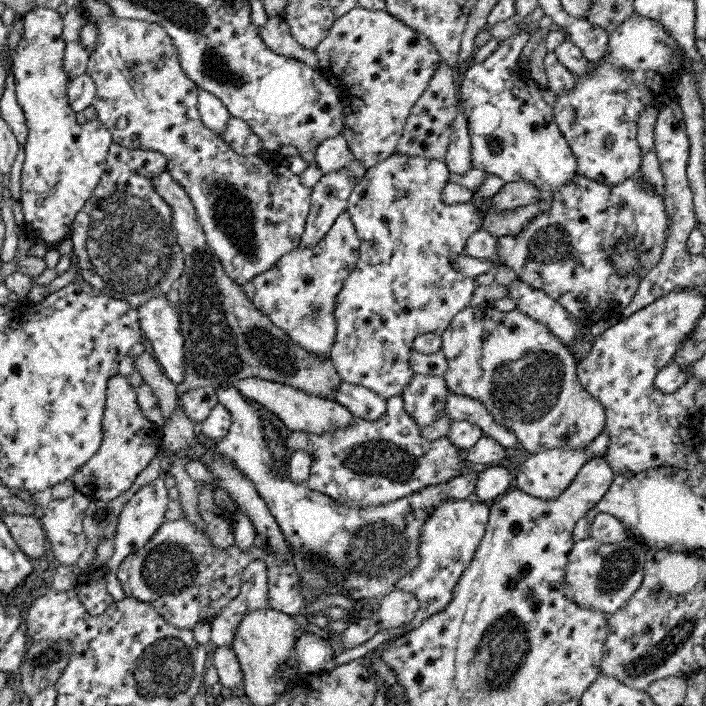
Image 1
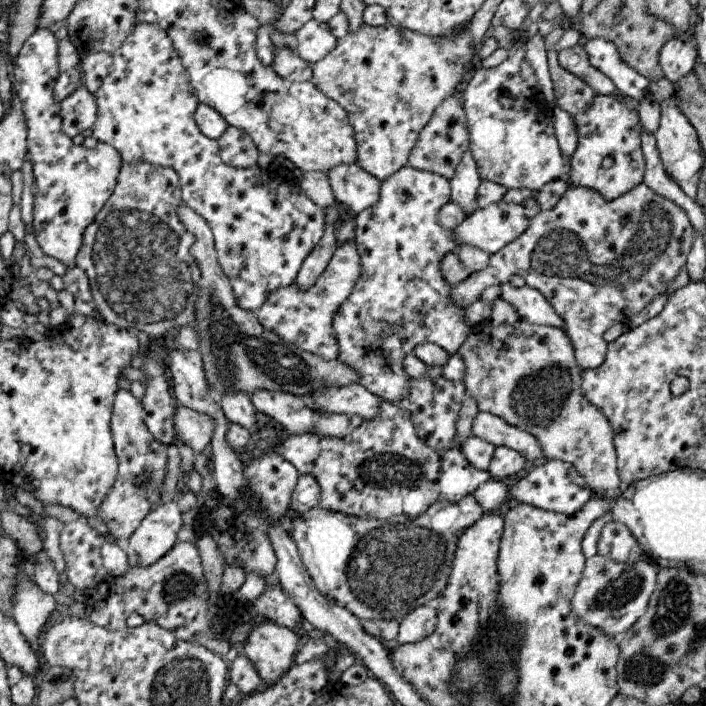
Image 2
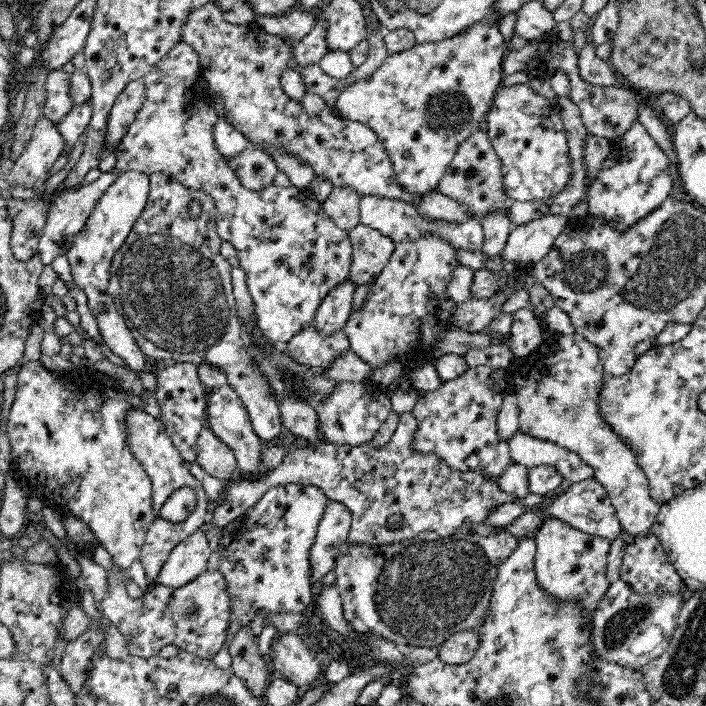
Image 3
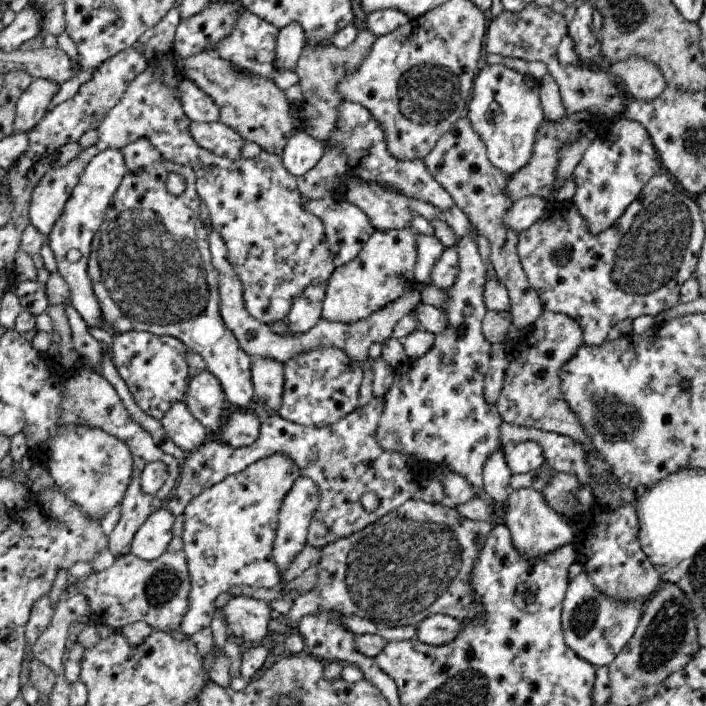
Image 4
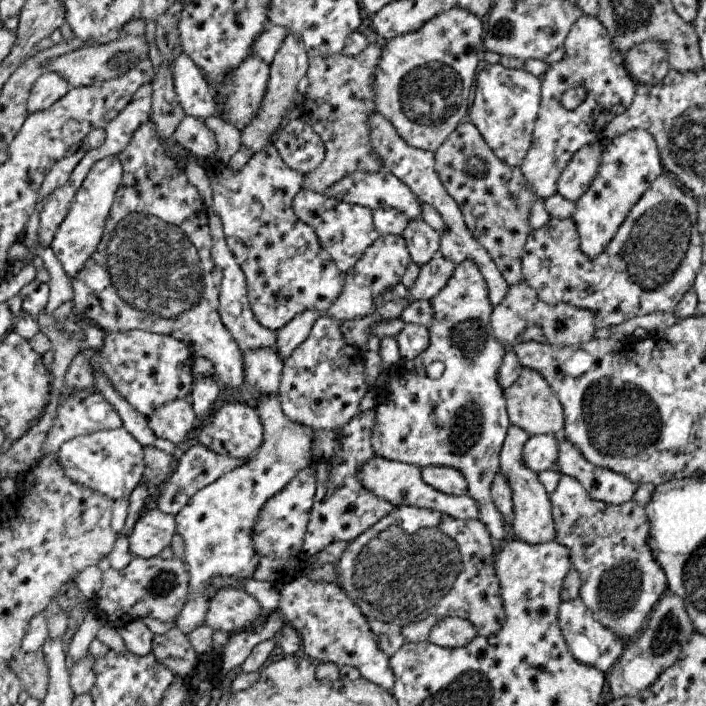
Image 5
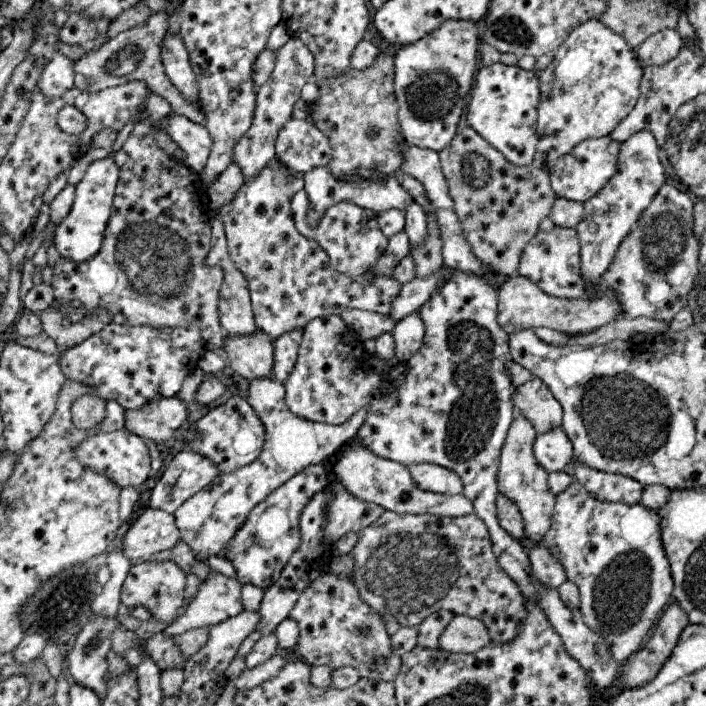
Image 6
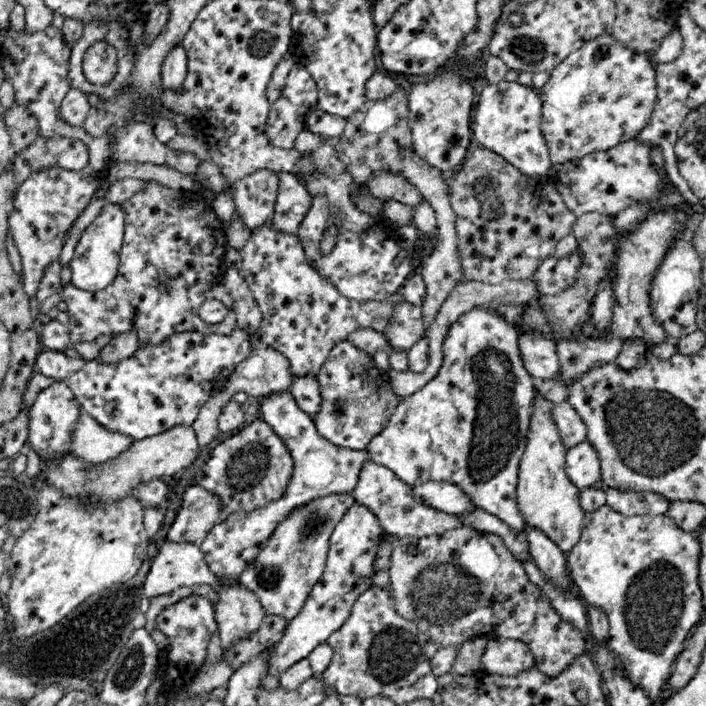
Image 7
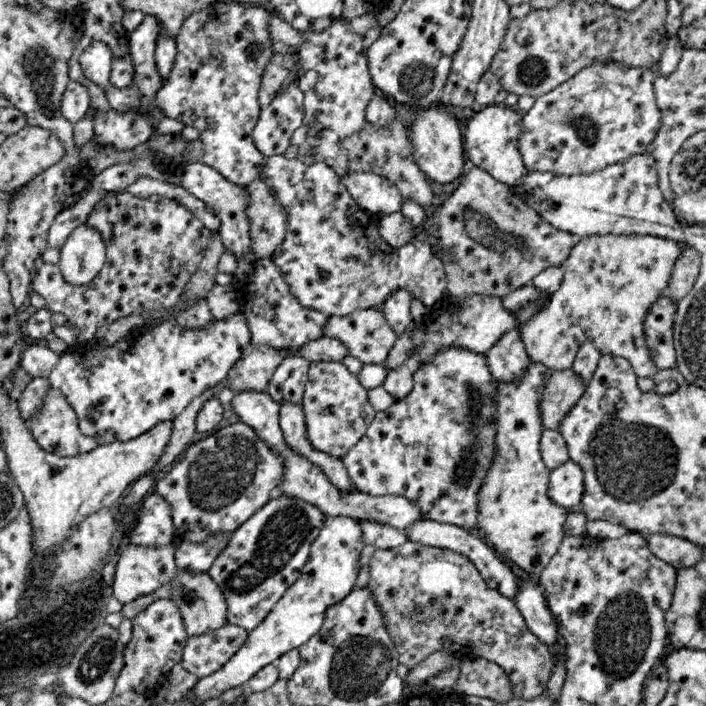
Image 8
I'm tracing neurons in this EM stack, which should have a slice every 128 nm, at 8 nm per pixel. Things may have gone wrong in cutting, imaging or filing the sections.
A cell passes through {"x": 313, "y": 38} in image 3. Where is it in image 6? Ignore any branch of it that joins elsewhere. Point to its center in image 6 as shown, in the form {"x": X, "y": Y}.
{"x": 293, "y": 67}

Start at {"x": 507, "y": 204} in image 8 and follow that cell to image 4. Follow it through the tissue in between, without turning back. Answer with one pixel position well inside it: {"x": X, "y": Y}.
{"x": 459, "y": 163}

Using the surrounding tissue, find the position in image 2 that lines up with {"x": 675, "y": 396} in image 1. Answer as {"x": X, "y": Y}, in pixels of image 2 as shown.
{"x": 685, "y": 402}

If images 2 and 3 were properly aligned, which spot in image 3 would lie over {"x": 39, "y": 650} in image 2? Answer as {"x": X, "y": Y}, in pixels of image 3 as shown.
{"x": 72, "y": 679}

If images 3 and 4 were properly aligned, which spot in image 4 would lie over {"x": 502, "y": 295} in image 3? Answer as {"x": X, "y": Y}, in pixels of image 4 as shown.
{"x": 477, "y": 275}

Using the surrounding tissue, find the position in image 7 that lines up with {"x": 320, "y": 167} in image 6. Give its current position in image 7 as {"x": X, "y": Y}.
{"x": 330, "y": 193}

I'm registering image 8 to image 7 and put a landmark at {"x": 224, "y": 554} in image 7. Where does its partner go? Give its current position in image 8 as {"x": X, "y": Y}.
{"x": 194, "y": 559}

